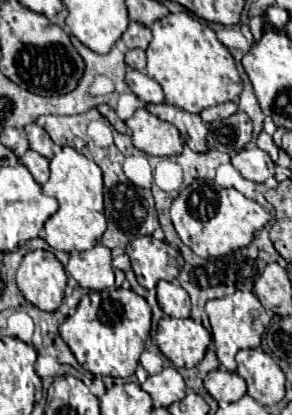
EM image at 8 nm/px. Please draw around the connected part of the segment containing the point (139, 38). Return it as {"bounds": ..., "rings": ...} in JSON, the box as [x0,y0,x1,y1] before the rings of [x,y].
{"bounds":[122,21,152,49],"rings":[[[130,21],[130,27],[126,29],[126,33],[122,35],[122,43],[126,45],[126,49],[146,49],[148,43],[150,43],[152,35],[150,35],[150,29],[136,23],[136,21]]]}

